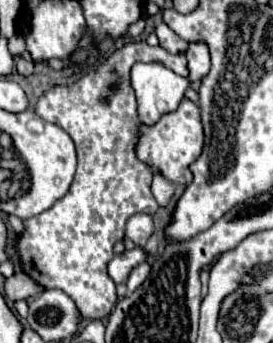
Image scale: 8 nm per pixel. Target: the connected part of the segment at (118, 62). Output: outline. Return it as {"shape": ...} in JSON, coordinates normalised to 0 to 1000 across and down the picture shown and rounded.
{"shape":[[[527,117],[476,122],[476,128],[447,134],[440,146],[425,146],[396,175],[381,175],[381,187],[366,187],[352,204],[308,216],[271,245],[198,251],[198,257],[168,262],[139,286],[139,303],[125,315],[132,332],[154,338],[168,356],[190,356],[256,391],[256,402],[278,420],[278,443],[286,443],[286,496],[278,496],[278,513],[271,513],[271,531],[264,531],[249,566],[227,583],[212,583],[168,618],[81,641],[88,671],[66,682],[59,723],[66,723],[73,758],[81,758],[81,781],[117,816],[132,816],[154,840],[212,840],[212,845],[242,851],[278,880],[293,915],[330,933],[366,933],[366,927],[396,921],[432,875],[425,828],[396,805],[388,776],[418,746],[418,735],[410,735],[418,711],[454,694],[462,641],[505,618],[564,630],[579,612],[579,589],[564,583],[564,571],[549,560],[557,490],[498,461],[513,356],[505,356],[505,332],[498,332],[491,262],[476,251],[476,198],[498,181],[586,181],[586,187],[615,192],[630,210],[645,210],[674,227],[689,222],[689,181],[681,181],[674,157],[623,157],[623,152],[593,146],[586,134],[557,140]]]}

